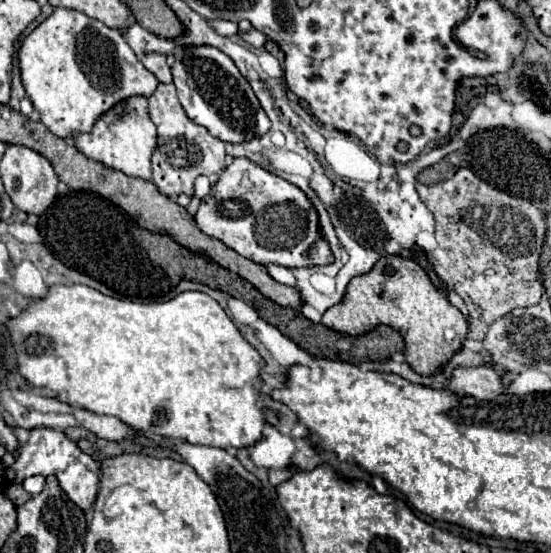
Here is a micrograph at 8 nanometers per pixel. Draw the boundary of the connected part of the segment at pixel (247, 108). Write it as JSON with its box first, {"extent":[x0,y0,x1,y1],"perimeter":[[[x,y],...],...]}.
{"extent":[172,46,270,144],"perimeter":[[[202,46],[202,48],[176,48],[174,58],[176,58],[176,62],[172,64],[174,86],[178,90],[178,98],[184,106],[184,110],[192,122],[204,126],[218,140],[230,142],[230,144],[242,144],[242,142],[248,142],[252,138],[260,138],[270,130],[270,118],[266,116],[264,108],[260,106],[248,80],[238,72],[236,64],[226,54],[222,54],[216,48]]]}

